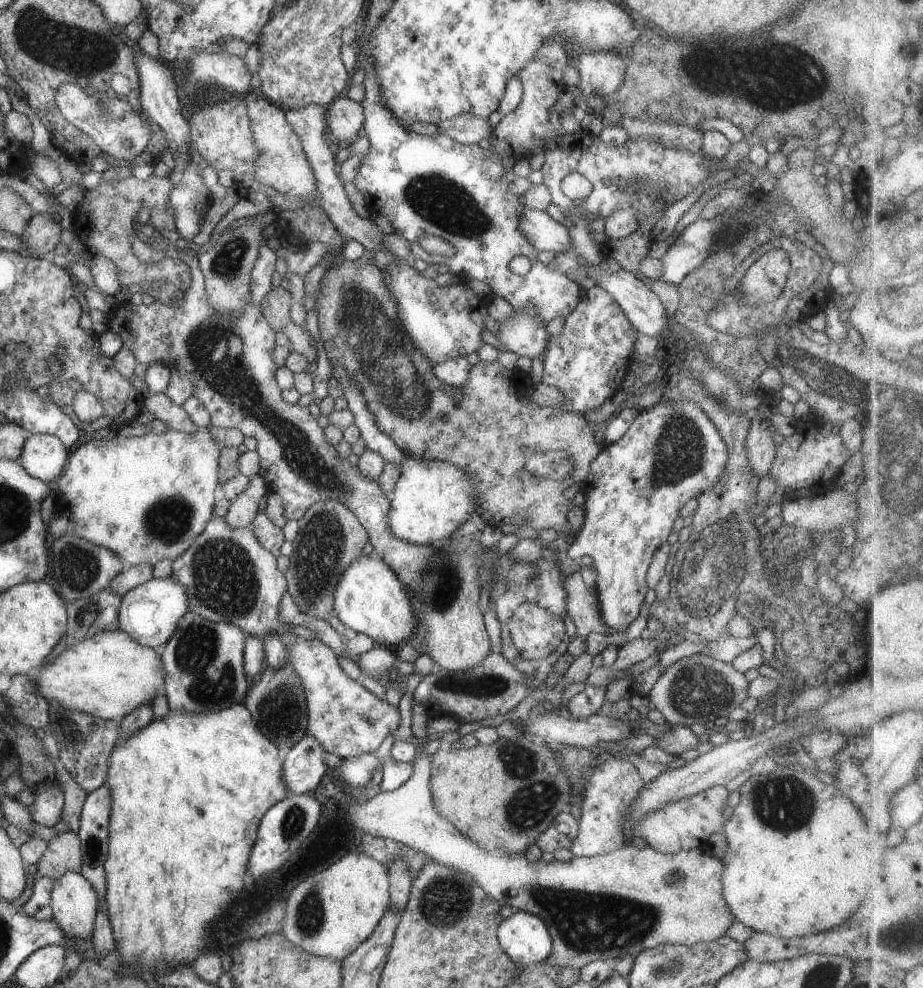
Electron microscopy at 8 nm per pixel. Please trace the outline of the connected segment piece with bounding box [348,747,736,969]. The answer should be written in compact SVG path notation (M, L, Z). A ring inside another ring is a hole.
M418 747L418 754L413 763L412 776L404 783L393 791L383 791L370 798L366 804L358 805L356 801L350 806L350 812L348 812L348 818L354 826L362 828L366 832L366 836L376 836L382 838L389 838L396 842L408 845L414 850L420 851L426 857L431 860L442 863L443 865L449 866L450 868L462 871L464 874L469 874L488 894L489 897L494 898L498 902L499 906L512 906L516 911L526 911L536 916L539 916L548 927L550 938L553 938L553 950L550 956L544 961L548 965L557 967L572 967L580 969L586 964L594 960L605 960L610 962L611 959L615 959L624 955L640 954L642 951L654 948L658 945L665 944L679 944L679 945L693 945L702 941L715 941L726 934L726 930L734 924L735 918L732 911L727 905L726 899L723 895L723 870L724 865L720 858L716 857L713 853L702 850L701 847L690 849L687 851L680 851L673 855L665 855L652 847L648 846L642 850L634 848L634 846L624 846L613 850L612 852L606 852L603 855L596 855L593 857L572 857L569 862L557 862L554 860L550 864L545 863L542 858L535 863L531 863L524 856L516 857L515 855L508 854L506 851L499 847L482 848L475 842L472 842L467 836L464 836L455 826L446 820L443 816L438 814L435 809L433 796L430 790L430 777L431 777L431 756L426 753L425 747Z

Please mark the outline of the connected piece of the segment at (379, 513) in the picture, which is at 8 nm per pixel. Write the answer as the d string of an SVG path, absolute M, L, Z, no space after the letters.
M187 252L187 256L183 256L182 260L190 266L192 274L190 286L184 292L185 302L179 309L164 306L156 300L149 305L133 305L130 301L120 304L116 302L108 315L106 330L109 328L119 334L123 346L133 352L137 362L142 362L148 367L155 362L161 362L169 368L184 369L194 383L194 396L210 413L212 425L227 429L237 428L244 436L255 438L260 460L259 475L266 479L270 492L280 495L288 521L298 522L310 506L320 501L338 501L351 510L366 529L368 540L373 546L373 555L394 571L416 604L425 572L437 558L437 548L433 545L412 544L394 535L388 518L390 496L385 494L376 481L363 477L360 469L351 465L349 459L339 457L336 446L328 443L324 429L318 425L316 417L310 414L308 407L302 407L298 403L287 403L282 398L283 390L276 384L277 367L271 354L272 348L276 346L277 332L261 313L261 306L255 305L249 296L240 319L229 319L219 315L209 305L207 292L204 292L205 278L202 271L198 272L196 254Z

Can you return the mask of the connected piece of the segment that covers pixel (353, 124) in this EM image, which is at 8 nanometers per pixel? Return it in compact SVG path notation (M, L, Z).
M344 94L332 101L327 107L326 122L330 134L341 145L346 145L357 138L365 119L362 105Z

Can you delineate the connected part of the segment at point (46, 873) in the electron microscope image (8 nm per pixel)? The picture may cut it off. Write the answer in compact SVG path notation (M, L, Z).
M74 831L63 832L47 842L44 854L37 862L37 872L30 879L48 877L56 880L66 871L80 872L81 864L80 837Z

